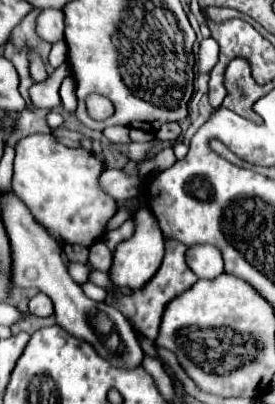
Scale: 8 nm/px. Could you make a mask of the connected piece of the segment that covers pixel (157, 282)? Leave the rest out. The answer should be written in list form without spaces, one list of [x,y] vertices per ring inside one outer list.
[[[165,240],[165,258],[163,258],[163,264],[159,268],[159,272],[153,276],[153,280],[141,288],[141,290],[135,290],[133,296],[119,296],[117,300],[113,300],[111,296],[107,296],[107,304],[119,308],[129,320],[135,322],[135,326],[139,326],[139,330],[149,338],[149,340],[155,340],[157,334],[159,334],[159,324],[161,324],[161,316],[163,316],[163,310],[165,306],[175,298],[179,296],[181,292],[189,290],[199,278],[193,274],[193,270],[189,270],[187,262],[185,262],[185,250],[187,246],[181,244],[179,240]]]

